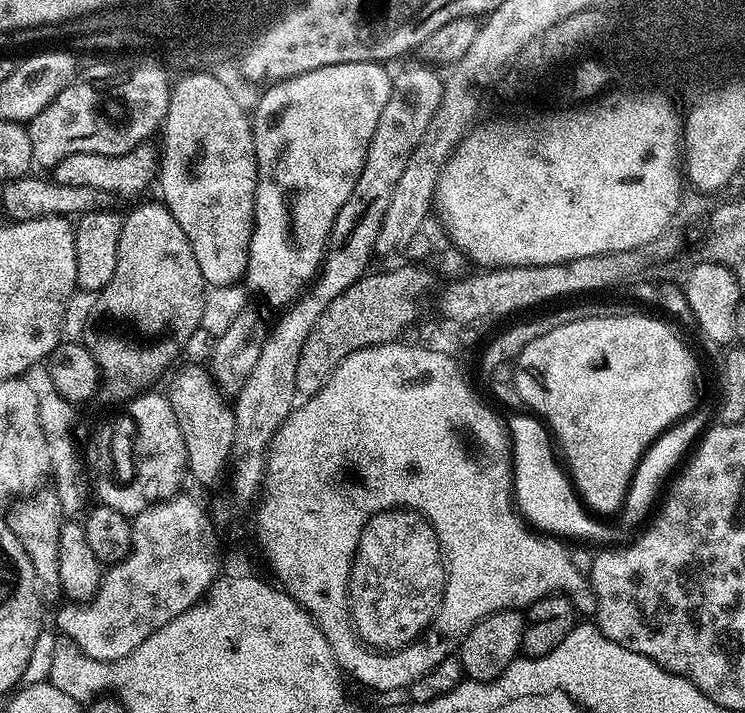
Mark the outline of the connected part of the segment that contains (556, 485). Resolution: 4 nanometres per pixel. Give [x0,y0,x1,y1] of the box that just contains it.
[506,415,604,542]

